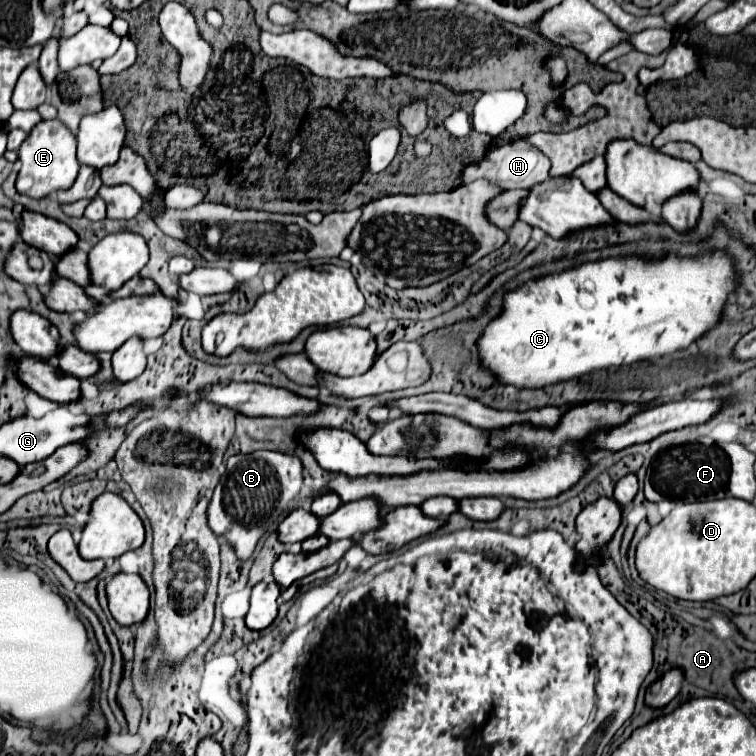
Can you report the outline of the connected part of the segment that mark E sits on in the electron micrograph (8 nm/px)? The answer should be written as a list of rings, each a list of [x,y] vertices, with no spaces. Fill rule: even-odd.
[[[59,120],[39,122],[31,130],[29,138],[21,144],[21,150],[19,150],[21,170],[19,170],[19,176],[15,182],[17,192],[25,194],[29,198],[41,200],[41,198],[47,198],[51,192],[69,190],[77,178],[77,172],[79,172],[75,148],[77,148],[77,140],[69,130],[65,130],[65,124],[61,124]]]

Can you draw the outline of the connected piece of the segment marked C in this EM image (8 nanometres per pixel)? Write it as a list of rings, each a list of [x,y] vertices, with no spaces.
[[[705,250],[703,258],[607,258],[587,262],[579,268],[545,276],[509,292],[501,316],[485,328],[479,340],[481,360],[501,382],[509,382],[517,388],[541,388],[559,380],[577,378],[595,368],[623,366],[677,352],[707,334],[721,320],[723,304],[735,286],[731,256],[723,252]]]

